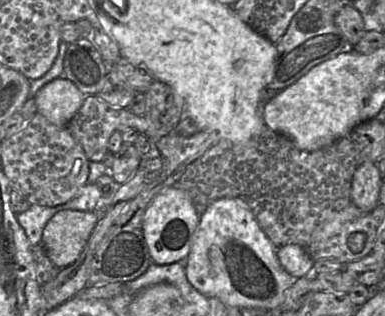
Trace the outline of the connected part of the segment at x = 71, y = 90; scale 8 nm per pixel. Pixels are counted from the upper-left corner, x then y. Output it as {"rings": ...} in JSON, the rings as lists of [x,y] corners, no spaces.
{"rings":[[[59,77],[45,84],[35,95],[37,112],[51,124],[66,127],[86,96],[71,81]]]}

